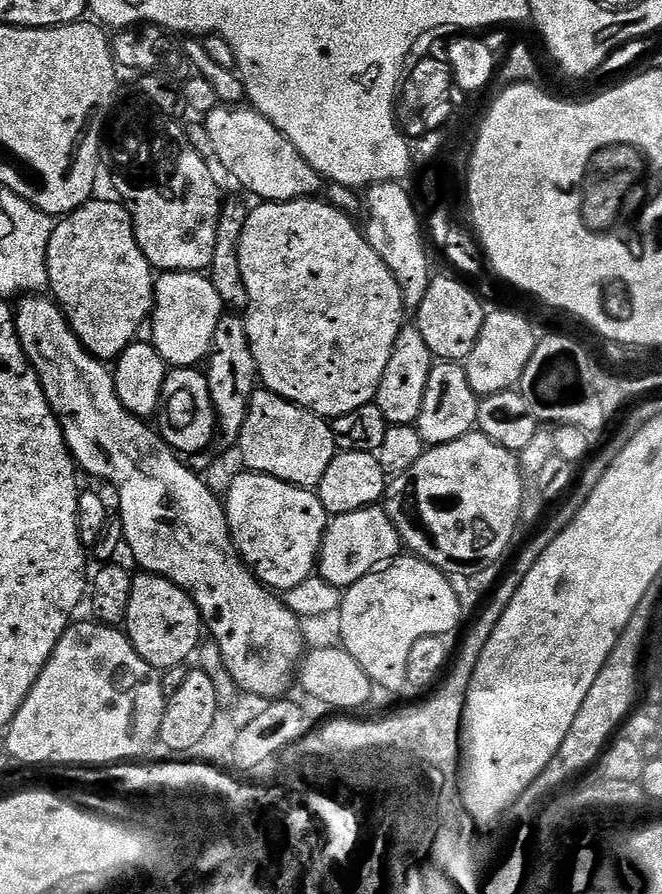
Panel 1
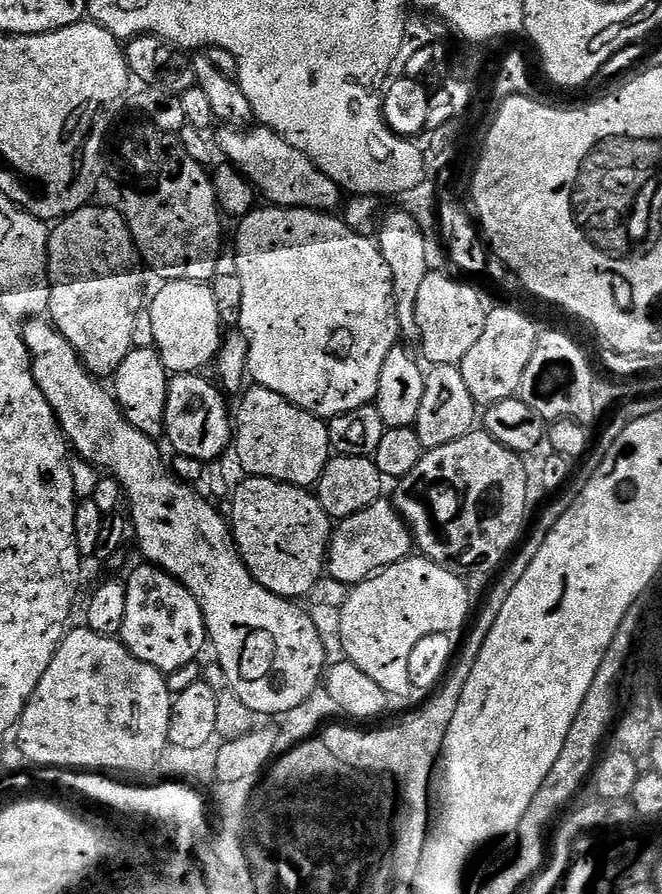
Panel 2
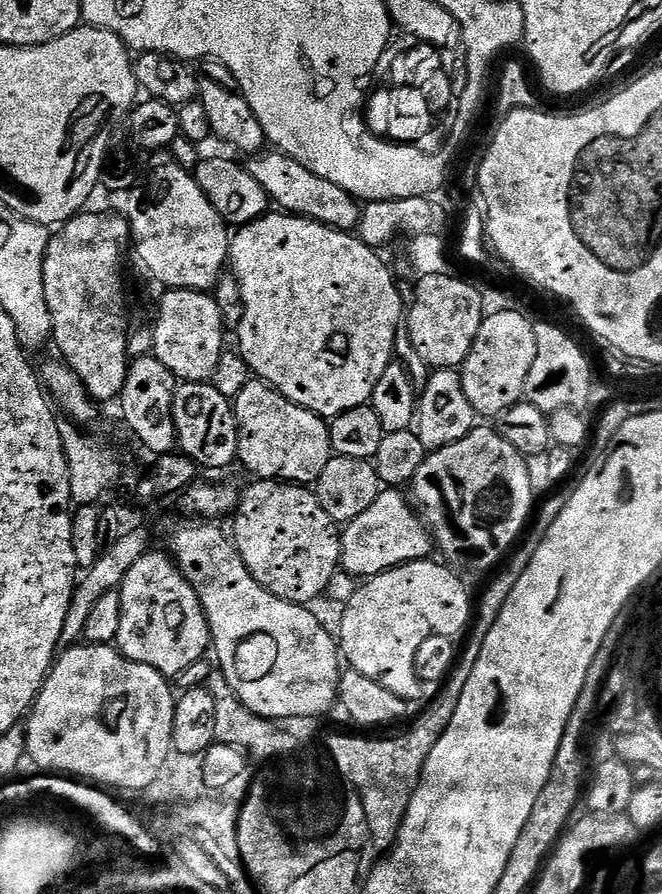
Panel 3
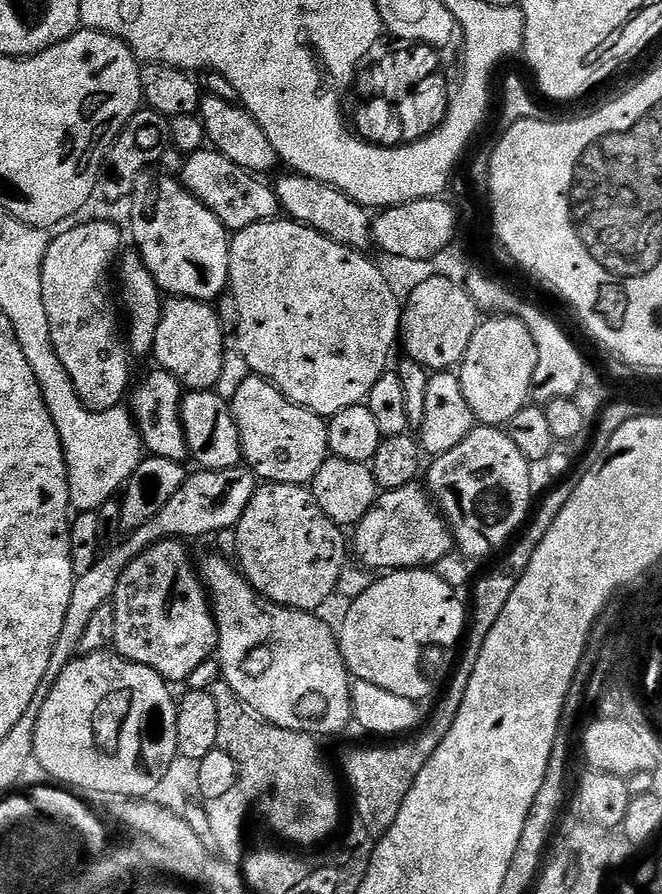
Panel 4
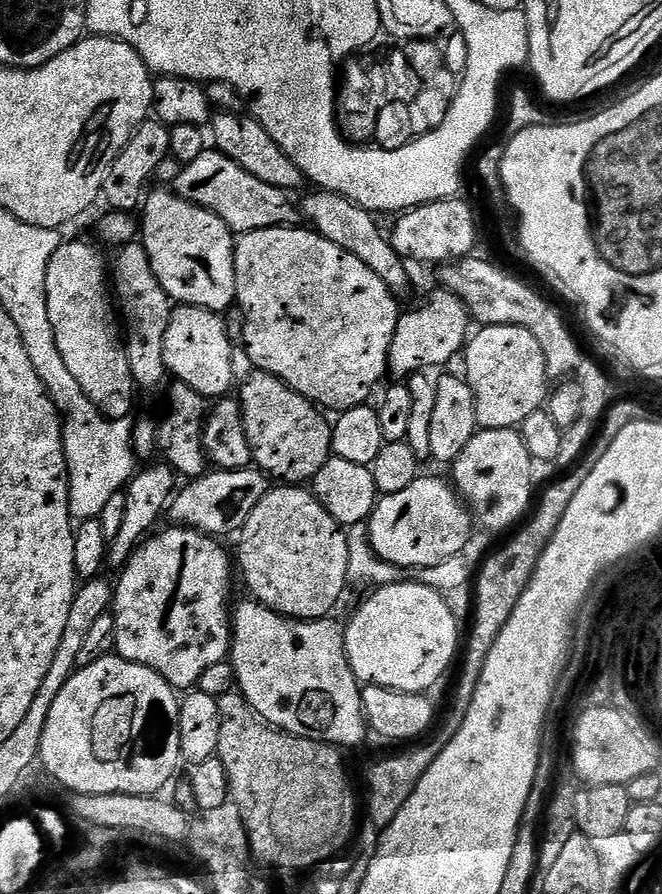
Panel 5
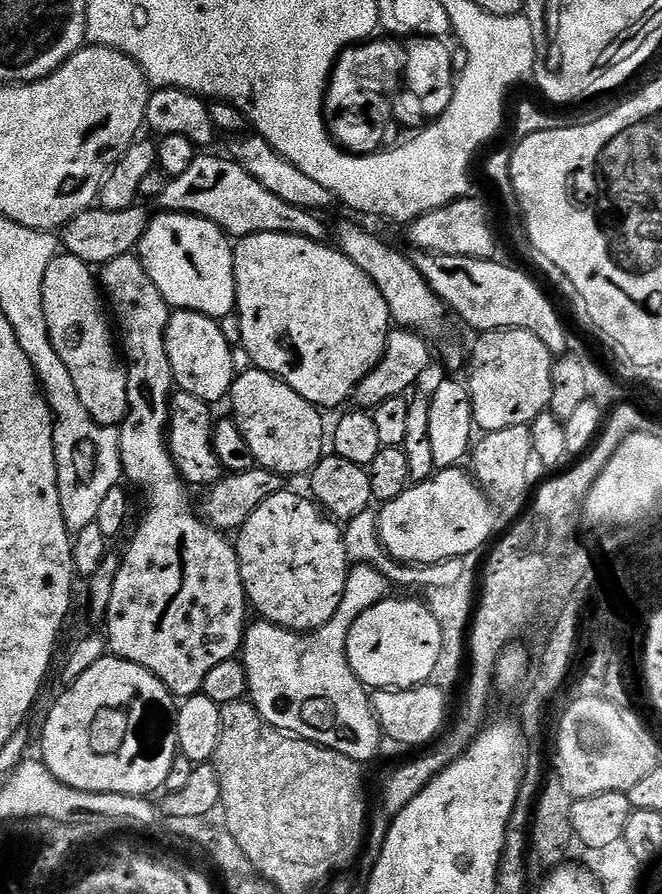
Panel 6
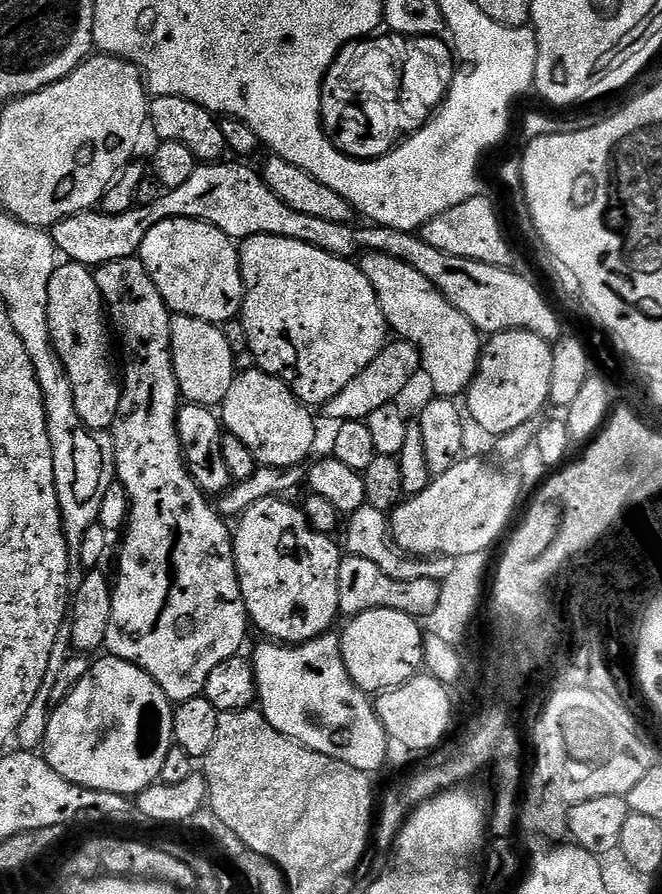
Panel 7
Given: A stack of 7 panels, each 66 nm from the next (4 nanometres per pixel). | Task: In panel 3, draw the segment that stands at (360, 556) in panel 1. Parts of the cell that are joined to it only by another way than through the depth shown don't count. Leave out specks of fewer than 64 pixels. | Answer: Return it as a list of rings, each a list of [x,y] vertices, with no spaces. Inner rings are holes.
[[[400,490],[380,491],[378,498],[374,498],[374,506],[370,506],[363,514],[358,514],[358,518],[343,525],[340,533],[340,567],[357,578],[371,578],[400,564],[427,560],[433,552],[434,541],[431,531],[426,527],[420,512],[410,503],[409,497]]]

